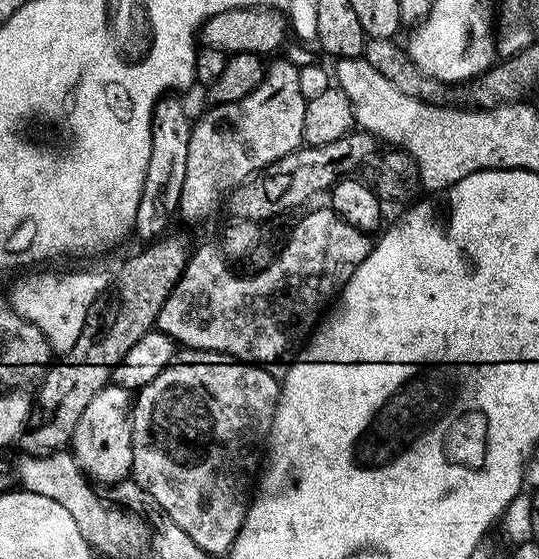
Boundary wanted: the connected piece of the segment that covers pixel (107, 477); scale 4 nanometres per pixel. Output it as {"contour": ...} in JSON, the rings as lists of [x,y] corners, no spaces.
{"contour":[[[107,386],[99,390],[80,415],[72,441],[72,453],[91,481],[109,486],[127,479],[134,471],[131,428],[132,396],[125,388]]]}

